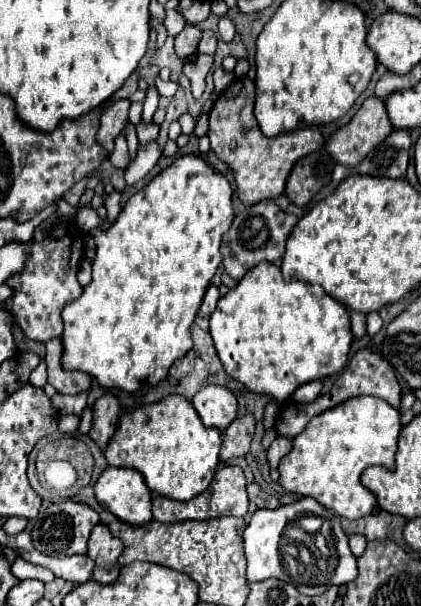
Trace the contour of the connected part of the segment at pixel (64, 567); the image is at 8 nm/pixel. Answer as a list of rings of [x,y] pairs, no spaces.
[[[37,549],[31,551],[19,551],[19,557],[33,563],[47,567],[55,573],[55,577],[61,577],[65,581],[73,583],[85,583],[93,575],[93,561],[87,555],[71,555],[71,557],[51,557],[45,553],[39,553]]]

